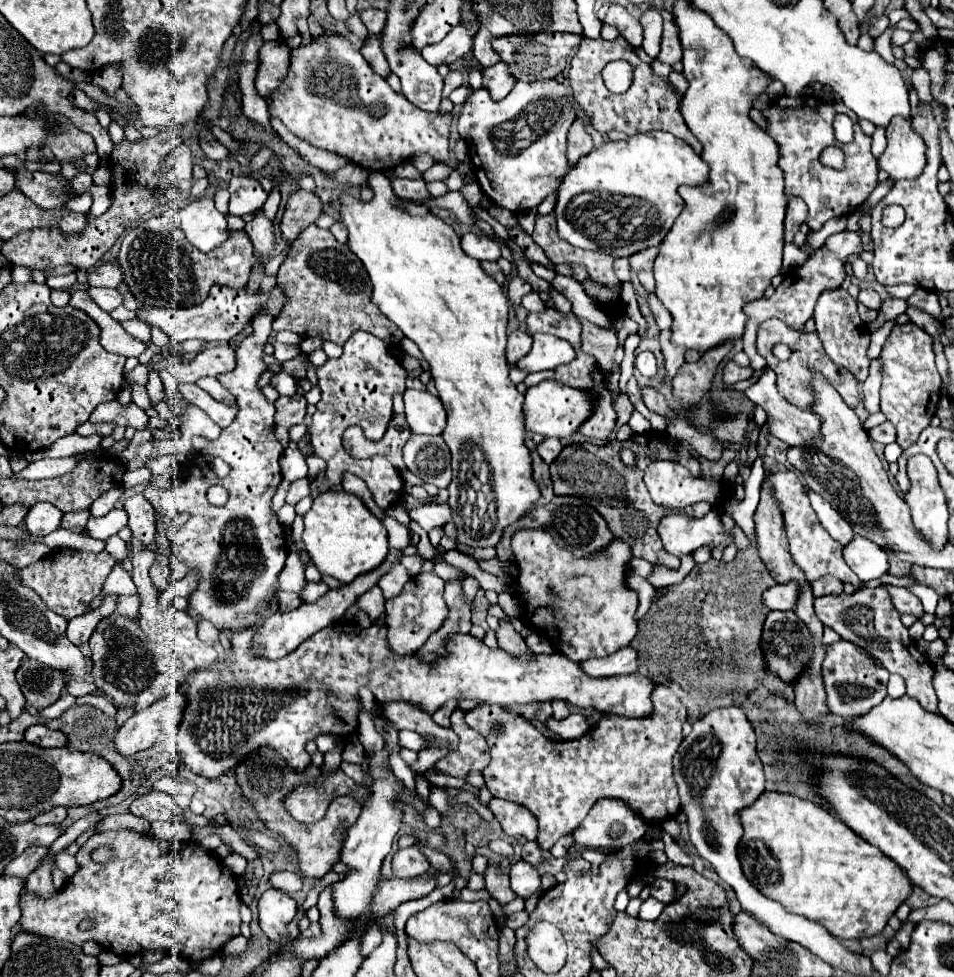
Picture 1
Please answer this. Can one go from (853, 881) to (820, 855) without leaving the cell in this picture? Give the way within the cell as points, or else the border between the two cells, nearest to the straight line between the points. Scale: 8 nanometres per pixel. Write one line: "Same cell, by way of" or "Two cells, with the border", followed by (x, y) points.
Same cell, by way of (851, 862)

